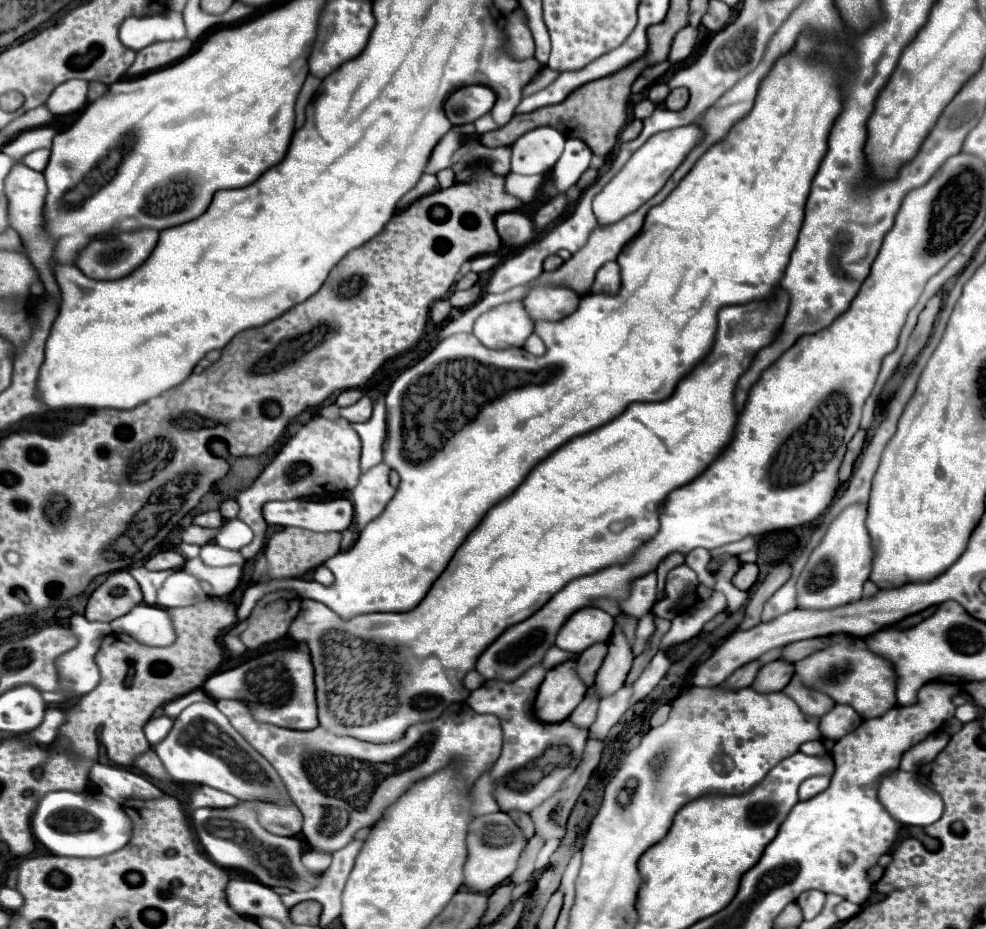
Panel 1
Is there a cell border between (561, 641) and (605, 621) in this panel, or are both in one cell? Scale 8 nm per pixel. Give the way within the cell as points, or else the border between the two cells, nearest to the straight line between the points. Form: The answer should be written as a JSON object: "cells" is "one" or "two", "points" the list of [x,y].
{"cells":"one","points":[[581,635]]}

